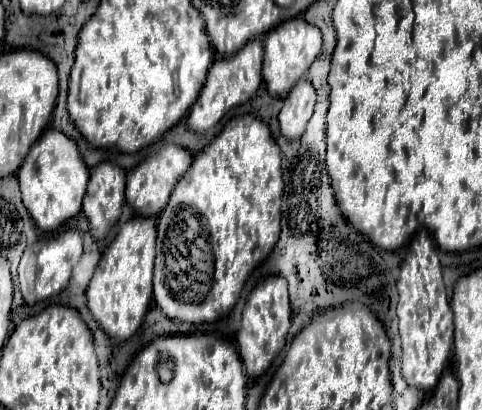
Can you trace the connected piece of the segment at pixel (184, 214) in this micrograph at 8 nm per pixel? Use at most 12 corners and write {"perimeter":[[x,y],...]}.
{"perimeter":[[253,114],[159,216],[169,320],[233,310],[279,240],[281,150]]}

